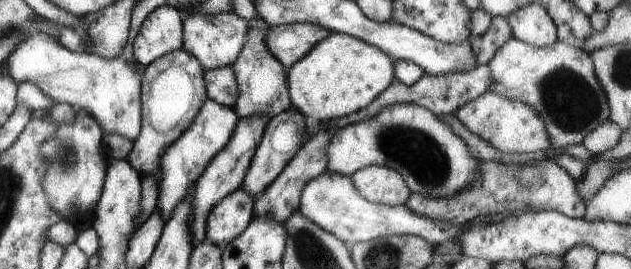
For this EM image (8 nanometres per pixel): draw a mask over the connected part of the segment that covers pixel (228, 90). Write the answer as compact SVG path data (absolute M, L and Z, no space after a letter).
M232 65L204 70L203 79L207 99L225 107L232 108L234 106L238 89Z

